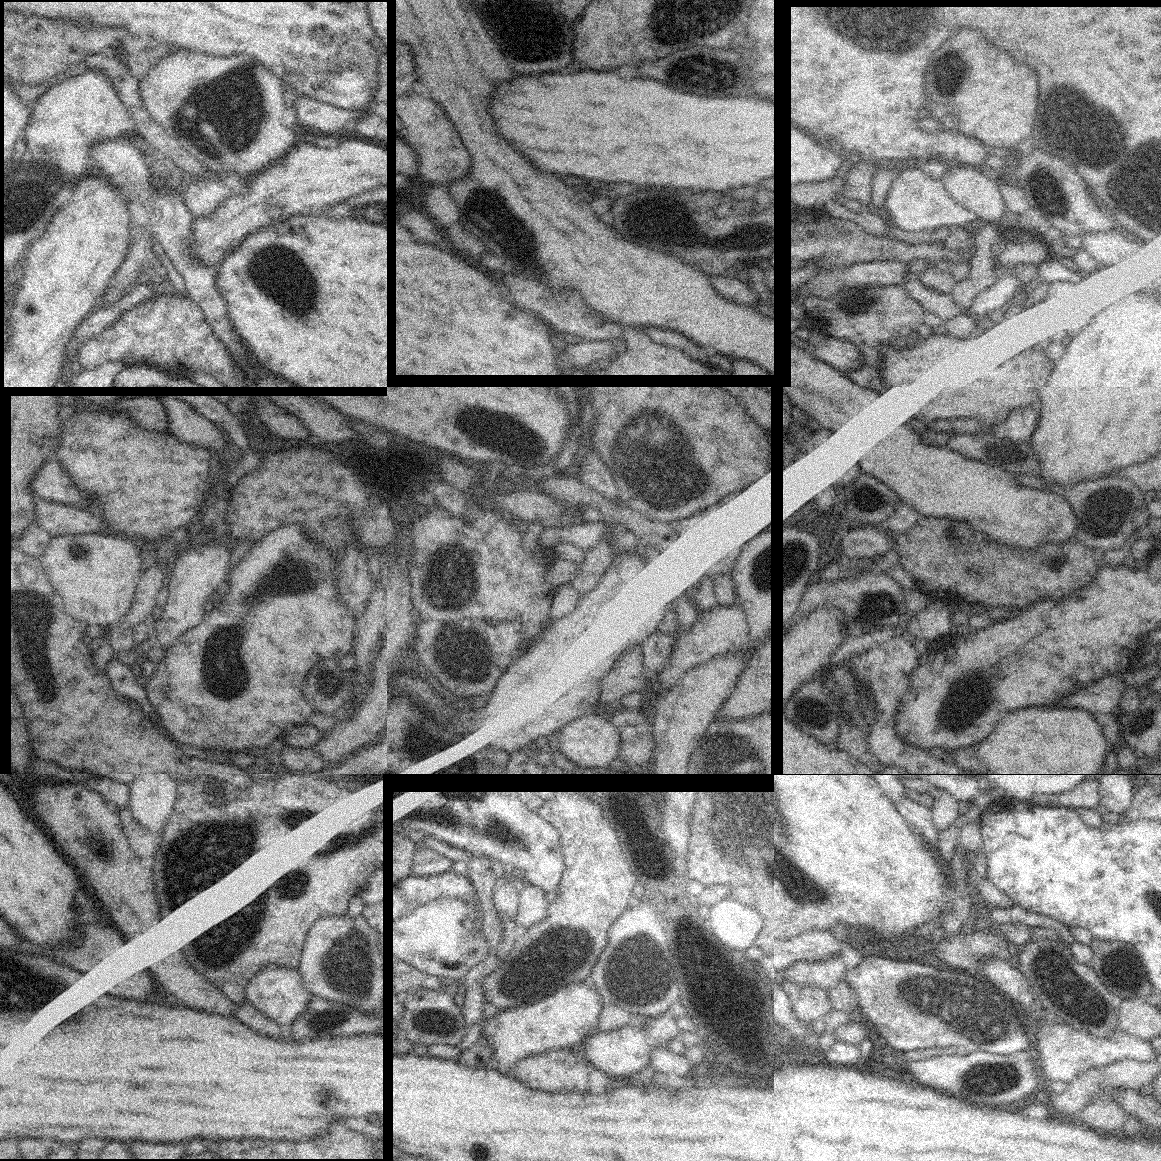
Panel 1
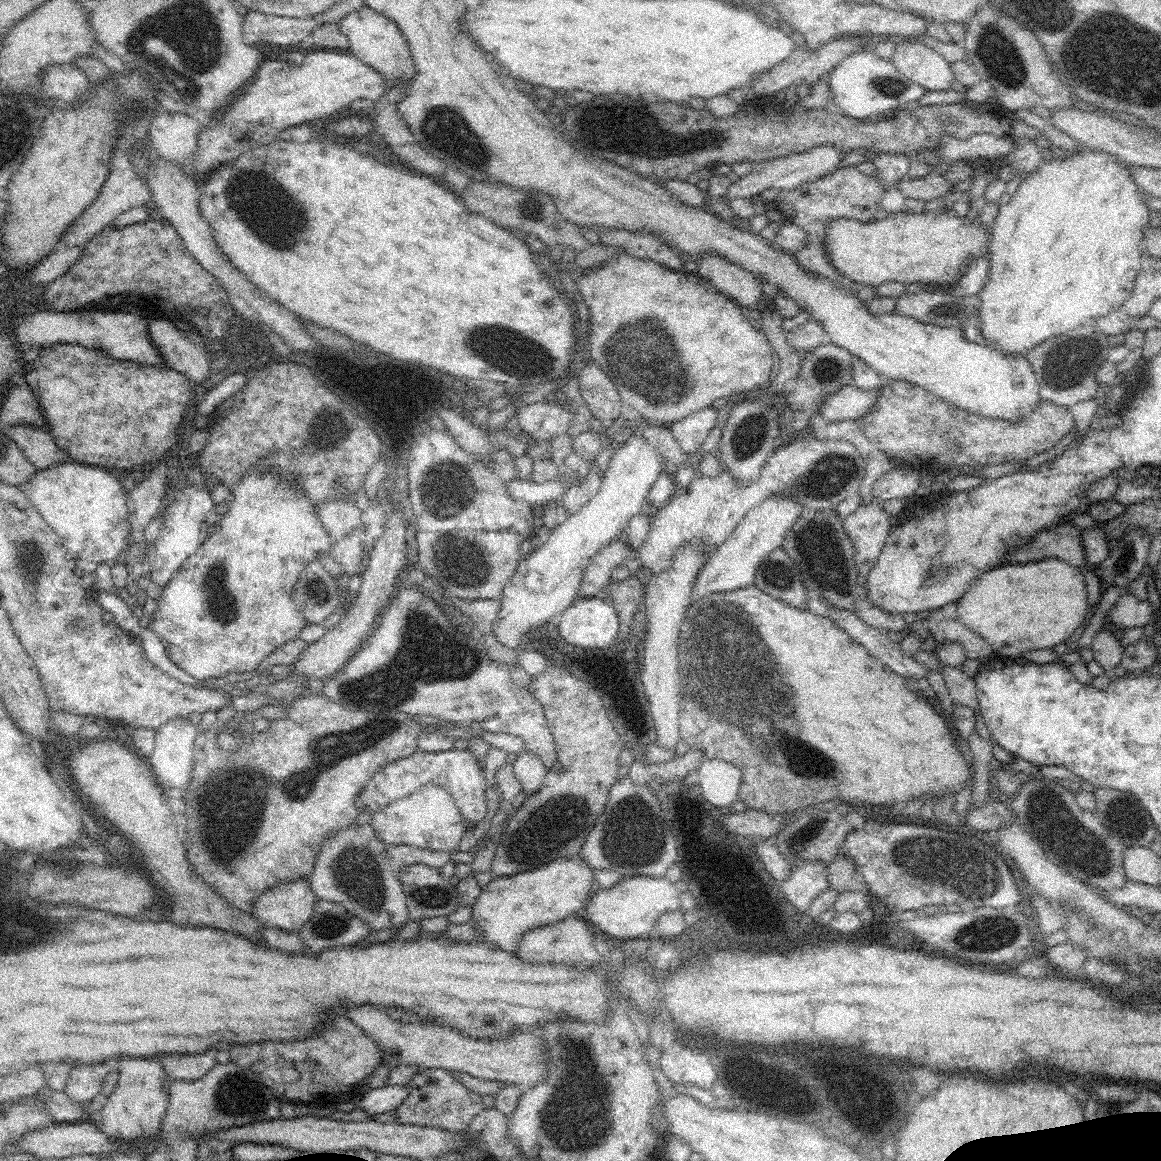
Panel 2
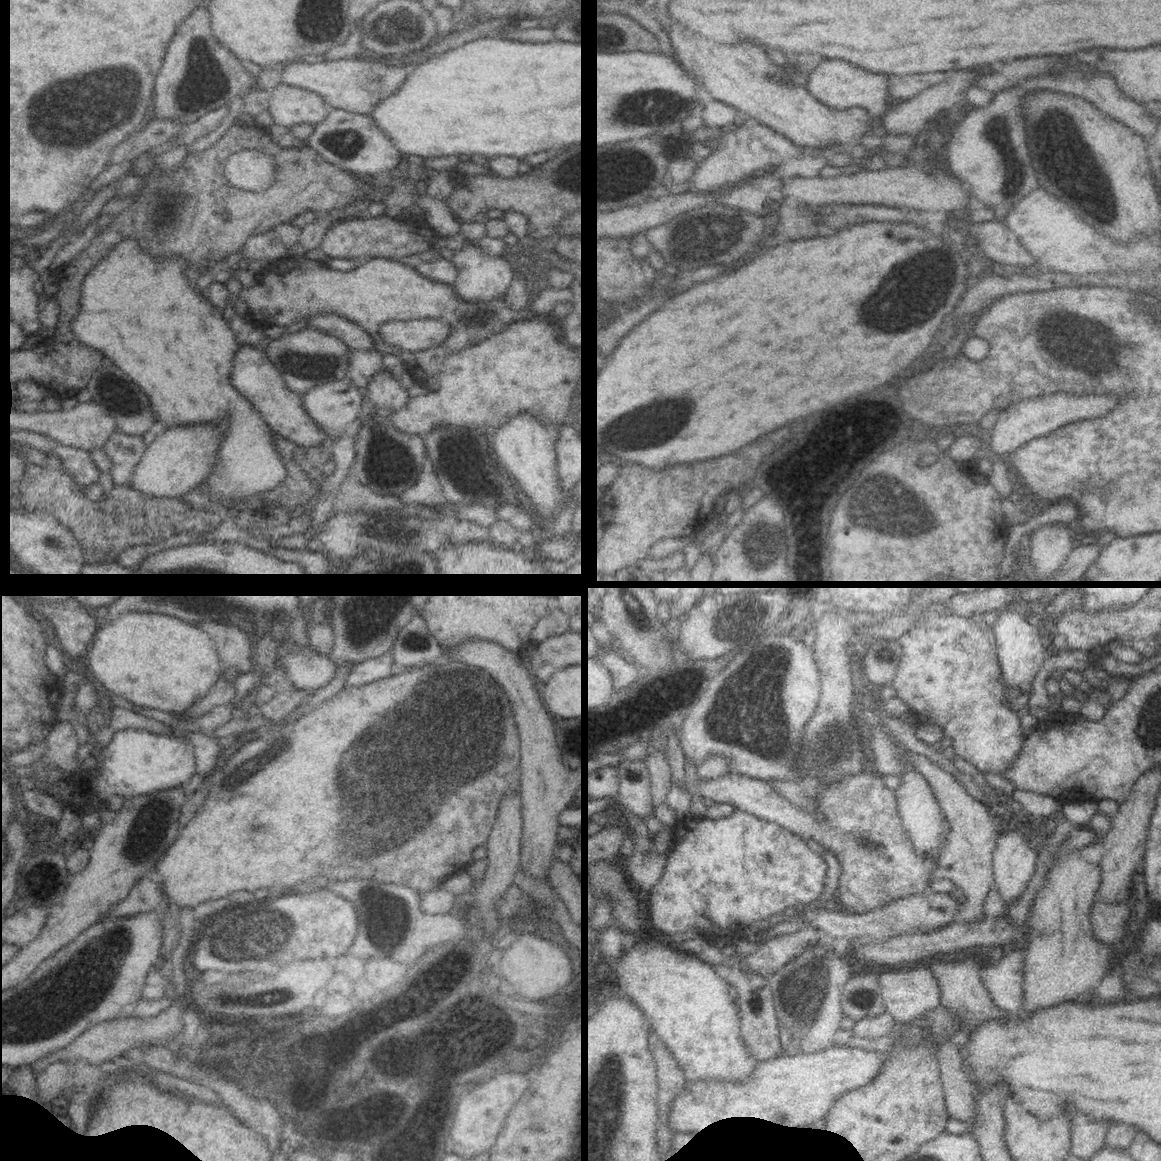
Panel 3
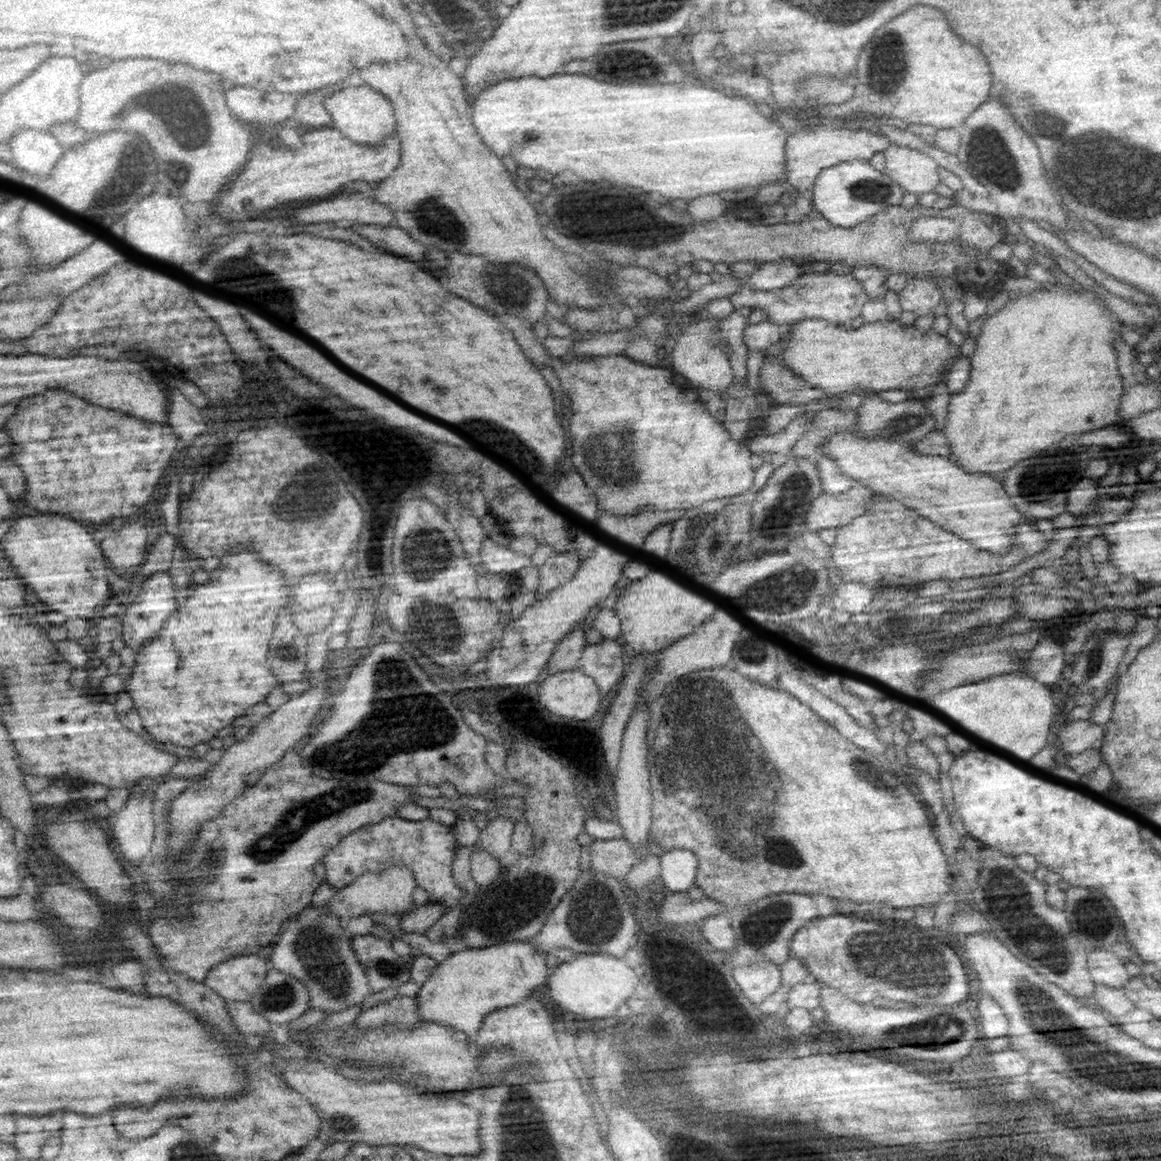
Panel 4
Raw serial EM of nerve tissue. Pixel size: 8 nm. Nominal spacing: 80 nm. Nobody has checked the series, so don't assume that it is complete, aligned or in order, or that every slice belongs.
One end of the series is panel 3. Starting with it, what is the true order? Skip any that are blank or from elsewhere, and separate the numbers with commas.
3, 4, 2, 1

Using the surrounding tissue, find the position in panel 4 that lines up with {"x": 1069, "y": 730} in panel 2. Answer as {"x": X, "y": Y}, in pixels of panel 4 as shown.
{"x": 1039, "y": 821}

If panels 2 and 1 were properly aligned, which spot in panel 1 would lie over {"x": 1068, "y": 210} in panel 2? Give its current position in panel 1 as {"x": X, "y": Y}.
{"x": 1123, "y": 367}

